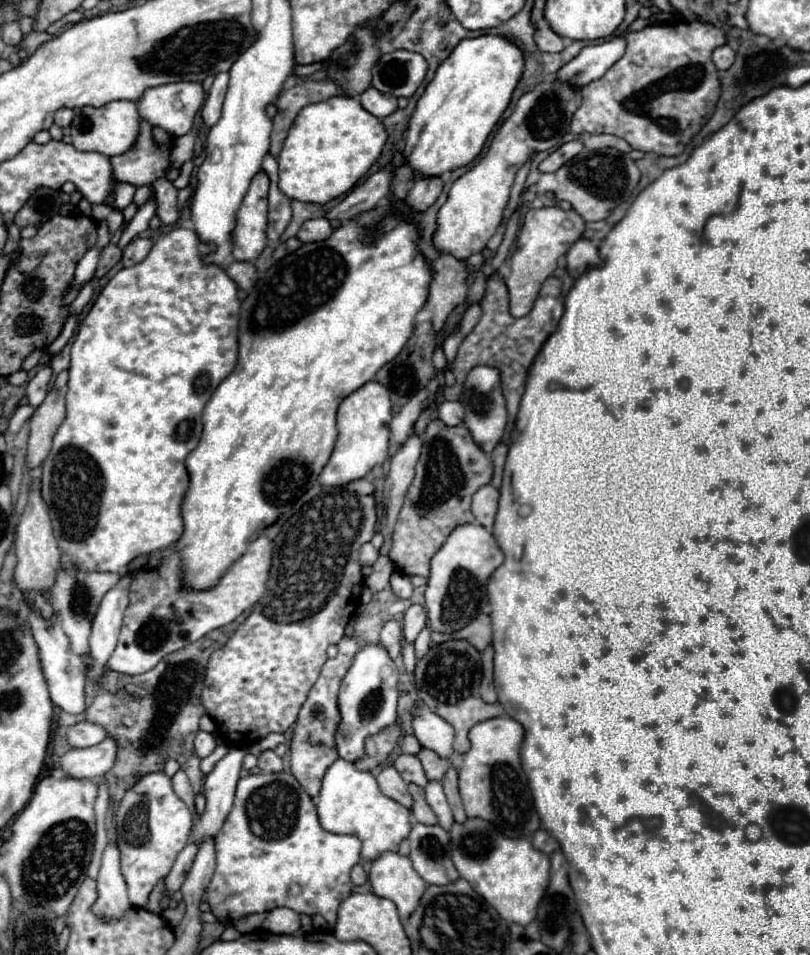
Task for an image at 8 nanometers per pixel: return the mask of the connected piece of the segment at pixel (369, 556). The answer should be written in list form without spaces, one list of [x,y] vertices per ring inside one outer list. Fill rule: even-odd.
[[[365,543],[361,547],[361,565],[373,565],[379,557],[379,551],[375,551],[375,547],[371,543]]]

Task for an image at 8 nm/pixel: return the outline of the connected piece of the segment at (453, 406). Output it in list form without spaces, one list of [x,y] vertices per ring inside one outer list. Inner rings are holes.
[[[441,401],[437,407],[437,413],[439,413],[439,419],[449,427],[463,423],[463,405],[459,401]]]

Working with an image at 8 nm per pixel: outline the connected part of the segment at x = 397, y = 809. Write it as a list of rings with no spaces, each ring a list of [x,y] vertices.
[[[337,759],[323,777],[321,793],[317,797],[317,813],[325,831],[347,833],[361,839],[363,861],[375,861],[381,853],[397,851],[399,843],[411,831],[411,811],[383,795],[369,771],[359,771],[353,763],[343,759]]]

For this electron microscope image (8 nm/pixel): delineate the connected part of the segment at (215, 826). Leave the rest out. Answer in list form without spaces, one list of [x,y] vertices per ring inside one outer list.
[[[229,747],[229,753],[213,767],[213,771],[205,779],[205,813],[199,817],[193,827],[193,839],[201,843],[207,837],[215,837],[233,807],[235,787],[241,779],[245,749]]]

